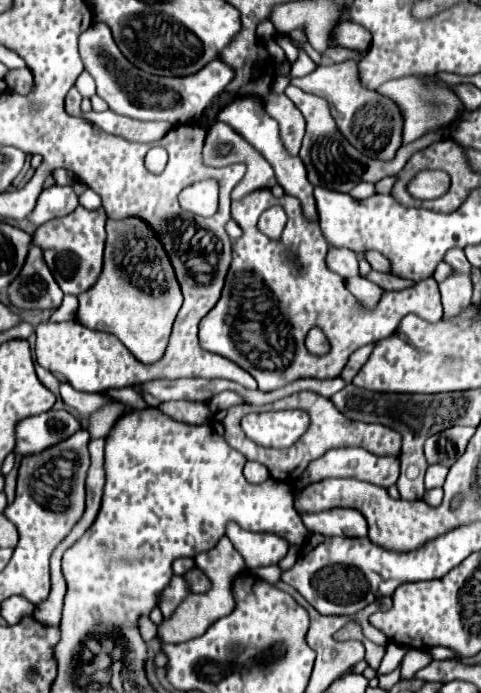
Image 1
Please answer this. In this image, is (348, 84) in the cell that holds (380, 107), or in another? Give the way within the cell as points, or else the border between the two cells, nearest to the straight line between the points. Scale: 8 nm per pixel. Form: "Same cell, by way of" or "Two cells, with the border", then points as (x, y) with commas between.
Same cell, by way of (371, 99), (357, 101)

